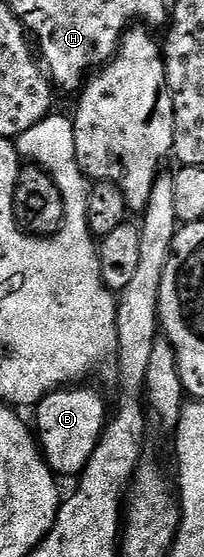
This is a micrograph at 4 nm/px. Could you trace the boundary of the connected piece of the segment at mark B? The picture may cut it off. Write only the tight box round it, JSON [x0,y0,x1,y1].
[32,384,108,479]

